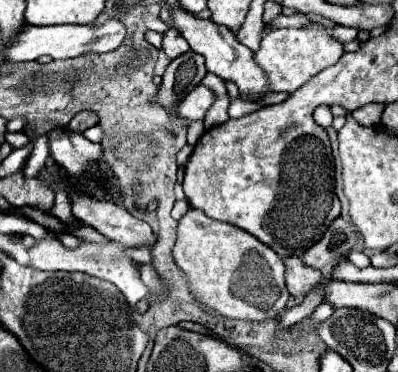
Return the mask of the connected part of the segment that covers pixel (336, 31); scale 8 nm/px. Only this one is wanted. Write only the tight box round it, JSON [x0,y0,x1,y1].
[332,26,358,42]

